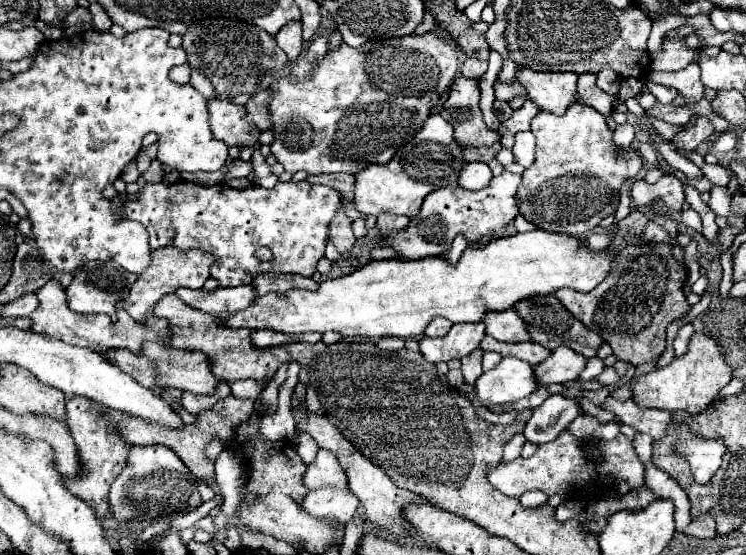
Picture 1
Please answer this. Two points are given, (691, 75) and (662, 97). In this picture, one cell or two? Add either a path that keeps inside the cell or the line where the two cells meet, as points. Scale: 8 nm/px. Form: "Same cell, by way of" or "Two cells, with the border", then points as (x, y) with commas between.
Two cells, with the border (647, 80), (651, 80), (653, 83), (659, 85), (674, 87), (675, 89), (679, 90), (679, 94)

